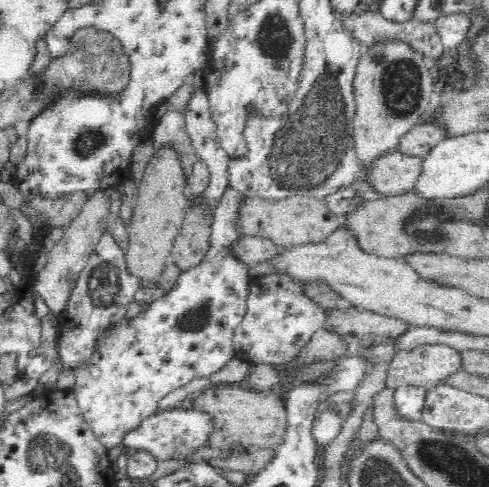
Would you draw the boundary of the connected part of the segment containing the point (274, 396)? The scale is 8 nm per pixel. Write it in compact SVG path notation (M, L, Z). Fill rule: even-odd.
M218 383L208 387L189 402L196 408L215 415L216 430L210 436L210 446L218 449L228 448L234 441L257 444L261 447L280 447L286 442L288 417L285 402L277 390L248 390L242 384Z

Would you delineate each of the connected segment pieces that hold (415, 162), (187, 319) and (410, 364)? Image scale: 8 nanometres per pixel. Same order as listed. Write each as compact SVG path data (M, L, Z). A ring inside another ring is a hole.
M399 150L376 160L372 172L364 179L380 194L400 196L414 191L422 174L424 156L414 156Z
M228 182L210 226L210 248L204 260L190 272L180 275L171 291L152 302L146 311L141 311L133 320L124 320L118 328L114 328L102 342L95 364L75 372L77 386L73 392L78 411L106 451L121 445L130 432L138 430L142 423L155 416L160 411L160 402L172 390L196 378L210 377L235 358L232 333L248 312L250 286L256 278L252 275L251 265L238 257L232 247L246 235L240 230L246 198L244 193Z
M429 343L410 351L397 350L389 362L385 386L392 390L403 386L414 386L427 390L430 387L445 385L449 379L464 372L461 351L440 343Z

